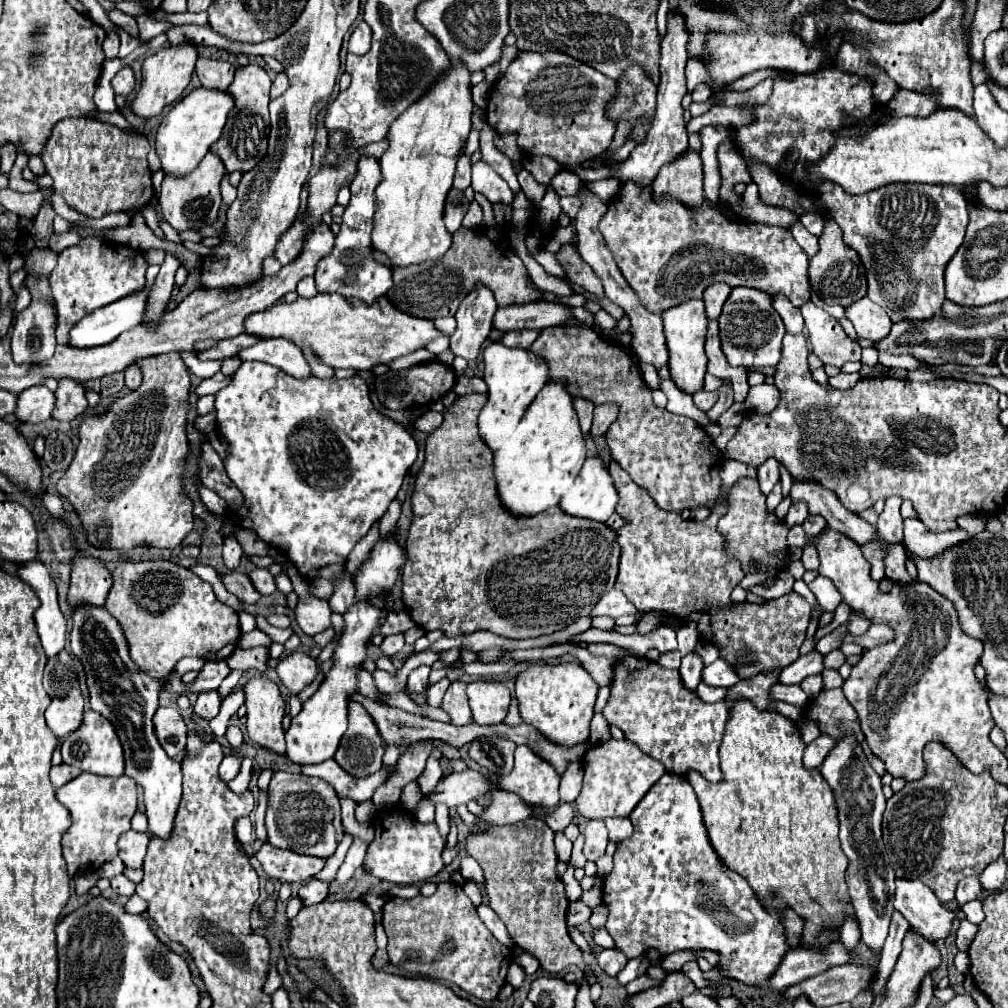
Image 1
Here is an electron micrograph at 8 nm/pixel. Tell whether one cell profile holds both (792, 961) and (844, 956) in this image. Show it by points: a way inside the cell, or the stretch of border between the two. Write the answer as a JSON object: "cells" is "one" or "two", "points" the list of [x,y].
{"cells":"one","points":[[818,956]]}

